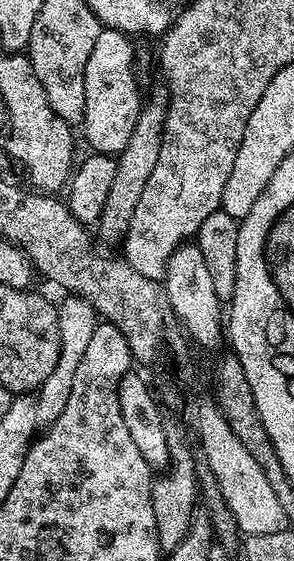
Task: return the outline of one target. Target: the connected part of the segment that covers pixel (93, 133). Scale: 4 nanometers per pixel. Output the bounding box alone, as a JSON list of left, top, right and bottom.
[82,28,142,155]

